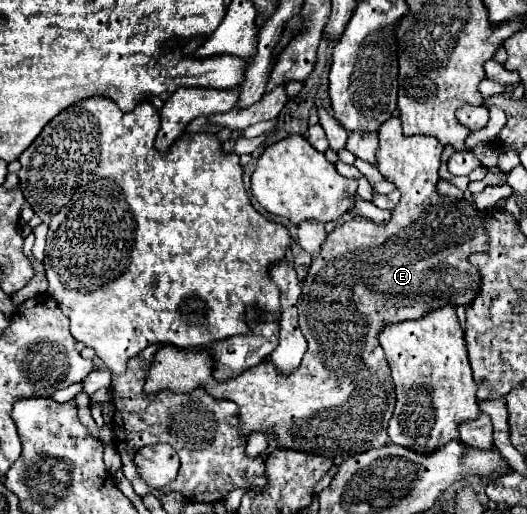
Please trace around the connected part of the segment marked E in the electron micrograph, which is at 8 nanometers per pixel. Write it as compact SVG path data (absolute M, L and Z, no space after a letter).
M391 118L389 122L385 122L381 128L379 128L379 148L377 148L377 166L379 166L379 172L397 186L397 190L401 192L401 200L399 204L391 210L391 220L385 224L385 226L377 226L373 224L371 220L365 220L365 218L351 218L349 222L345 224L339 224L335 226L335 230L325 238L323 246L321 246L321 252L319 256L311 262L309 266L309 272L303 280L303 292L299 296L299 326L301 326L301 332L305 334L305 340L309 344L303 360L301 360L301 366L289 374L283 374L279 372L269 360L263 360L259 366L253 366L249 370L245 370L243 374L235 376L235 378L229 378L225 382L217 382L213 378L213 358L211 358L211 350L203 348L203 350L183 350L183 348L177 348L173 344L165 344L161 346L157 352L155 352L155 362L151 364L149 368L149 374L145 378L145 386L143 386L143 392L145 394L157 394L161 390L171 390L171 392L193 392L195 388L203 386L207 394L213 394L215 398L223 398L223 400L231 400L239 406L239 430L243 432L243 436L247 438L249 434L253 432L263 432L265 436L275 436L277 438L277 446L279 448L289 448L289 450L301 450L301 452L309 452L309 454L319 454L319 456L329 456L329 458L335 458L335 452L337 454L361 454L361 452L367 452L371 448L381 448L385 444L389 444L389 436L387 436L387 422L389 418L393 416L393 408L395 408L395 384L391 380L391 370L389 370L389 364L385 360L385 352L377 340L381 328L385 324L397 324L397 322L403 322L403 320L417 320L421 316L425 316L425 312L431 312L431 310L437 310L437 308L443 308L445 304L451 304L451 306L463 306L467 308L469 304L473 304L479 288L481 288L481 278L479 278L479 272L477 268L473 268L473 264L469 262L469 256L475 254L475 252L487 252L489 250L489 238L485 236L485 212L483 210L477 210L475 204L467 204L465 200L455 200L455 198L449 198L449 196L443 196L437 192L437 180L439 180L439 166L441 166L441 152L443 152L443 146L437 138L429 138L429 136L403 136L401 132L401 120L399 118Z

